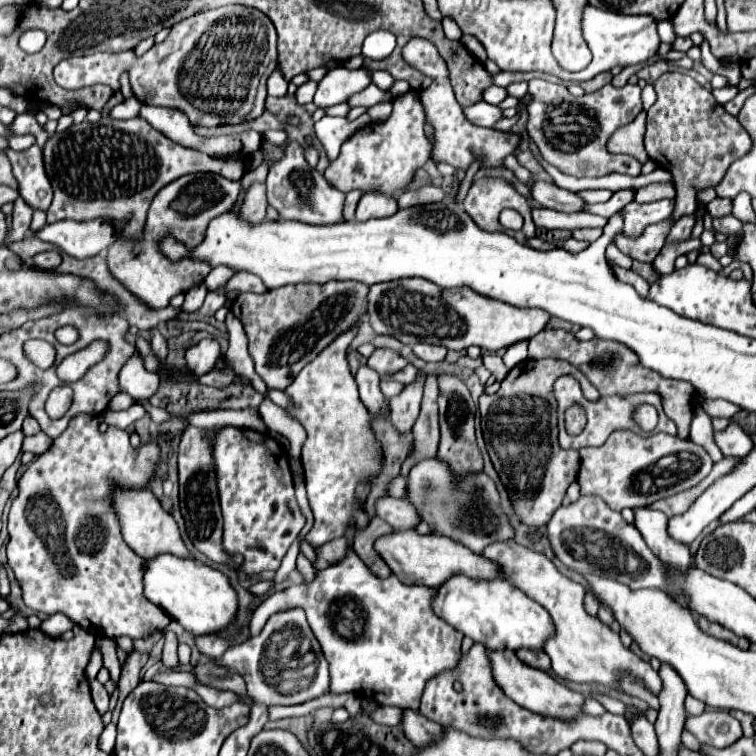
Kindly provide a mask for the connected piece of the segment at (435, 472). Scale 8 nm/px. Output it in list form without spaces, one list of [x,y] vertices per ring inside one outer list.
[[[431,458],[411,468],[407,484],[407,498],[415,504],[423,520],[429,522],[435,528],[435,532],[451,536],[453,540],[465,544],[473,552],[483,552],[483,548],[495,540],[513,538],[513,528],[509,526],[509,520],[499,506],[495,482],[485,472],[455,482],[451,472],[447,472],[447,464],[443,464],[439,458]]]

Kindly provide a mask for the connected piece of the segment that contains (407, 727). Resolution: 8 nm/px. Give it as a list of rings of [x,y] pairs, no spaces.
[[[403,712],[403,732],[407,734],[407,738],[417,746],[429,746],[433,744],[433,740],[439,740],[443,736],[443,728],[431,720],[425,720],[423,716],[419,716],[419,712]]]

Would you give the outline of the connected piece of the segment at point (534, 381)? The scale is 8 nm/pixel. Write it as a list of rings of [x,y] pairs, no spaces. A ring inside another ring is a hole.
[[[555,358],[525,360],[507,374],[493,396],[483,394],[479,398],[481,426],[491,462],[509,492],[513,512],[525,526],[533,528],[545,526],[551,520],[579,472],[579,452],[563,450],[557,444],[557,402],[553,396],[553,382],[563,374],[571,374],[579,380],[587,400],[599,398],[597,388],[573,364]]]

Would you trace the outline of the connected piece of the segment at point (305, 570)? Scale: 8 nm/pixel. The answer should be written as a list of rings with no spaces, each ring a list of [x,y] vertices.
[[[299,554],[299,558],[297,558],[297,570],[301,572],[305,584],[309,584],[309,582],[315,578],[315,568],[313,568],[313,566],[307,562],[307,558],[301,556],[301,554]]]

